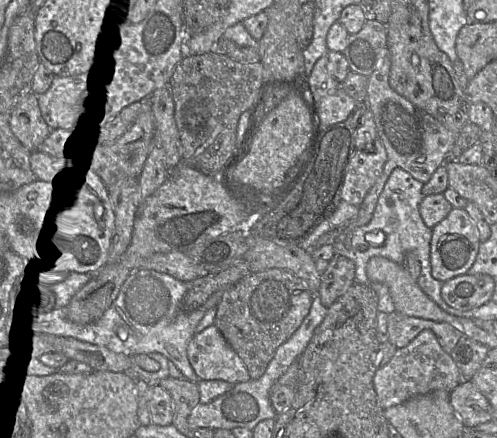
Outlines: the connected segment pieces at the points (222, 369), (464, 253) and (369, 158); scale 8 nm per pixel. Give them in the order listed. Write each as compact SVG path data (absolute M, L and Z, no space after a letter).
M215 325L193 336L187 357L199 380L223 380L232 384L250 380L244 362Z
M452 208L449 214L432 228L430 241L430 264L432 276L445 282L453 277L466 274L476 260L479 233L464 209Z
M378 138L373 146L373 152L356 150L350 159L341 190L342 201L359 206L382 174L387 153Z

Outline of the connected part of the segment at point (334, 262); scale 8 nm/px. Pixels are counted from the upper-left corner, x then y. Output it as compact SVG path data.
M335 254L326 270L320 275L318 294L321 303L329 308L353 283L355 283L355 265L349 258Z

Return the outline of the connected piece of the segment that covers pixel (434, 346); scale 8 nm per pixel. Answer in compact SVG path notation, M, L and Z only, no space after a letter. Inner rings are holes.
M431 330L421 331L407 346L398 348L387 364L378 367L373 377L377 398L384 410L417 395L435 390L452 391L460 382L462 378L455 361L442 349Z

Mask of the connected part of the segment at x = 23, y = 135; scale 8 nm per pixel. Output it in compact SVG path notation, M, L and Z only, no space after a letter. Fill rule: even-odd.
M28 94L9 115L10 129L31 152L38 151L51 129L42 117L38 95Z

